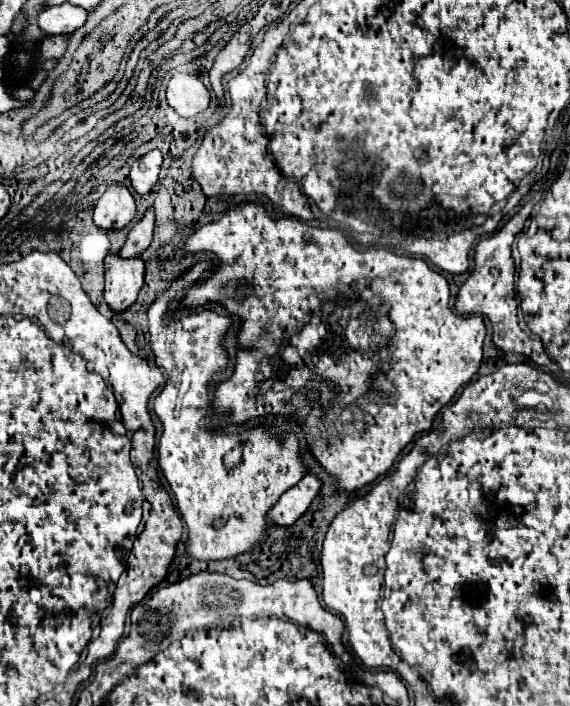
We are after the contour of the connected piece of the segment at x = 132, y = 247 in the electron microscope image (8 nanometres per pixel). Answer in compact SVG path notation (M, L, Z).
M147 209L147 213L143 215L143 219L133 225L133 229L129 231L127 243L121 247L119 255L123 259L131 259L131 257L139 257L149 245L151 245L151 237L153 237L153 209Z

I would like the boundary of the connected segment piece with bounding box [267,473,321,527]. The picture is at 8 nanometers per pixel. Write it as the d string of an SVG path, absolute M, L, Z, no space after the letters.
M305 475L297 485L287 489L279 501L269 509L267 523L269 525L279 525L279 527L289 527L293 525L309 507L313 497L317 495L321 483L315 475Z

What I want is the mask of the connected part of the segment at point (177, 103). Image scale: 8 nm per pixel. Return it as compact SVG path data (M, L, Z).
M175 75L167 85L167 103L185 119L209 107L209 91L195 75Z

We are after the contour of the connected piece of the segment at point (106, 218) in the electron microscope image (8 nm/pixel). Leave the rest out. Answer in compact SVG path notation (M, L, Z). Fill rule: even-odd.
M111 183L95 205L95 225L101 229L123 229L135 217L135 199L121 183Z

